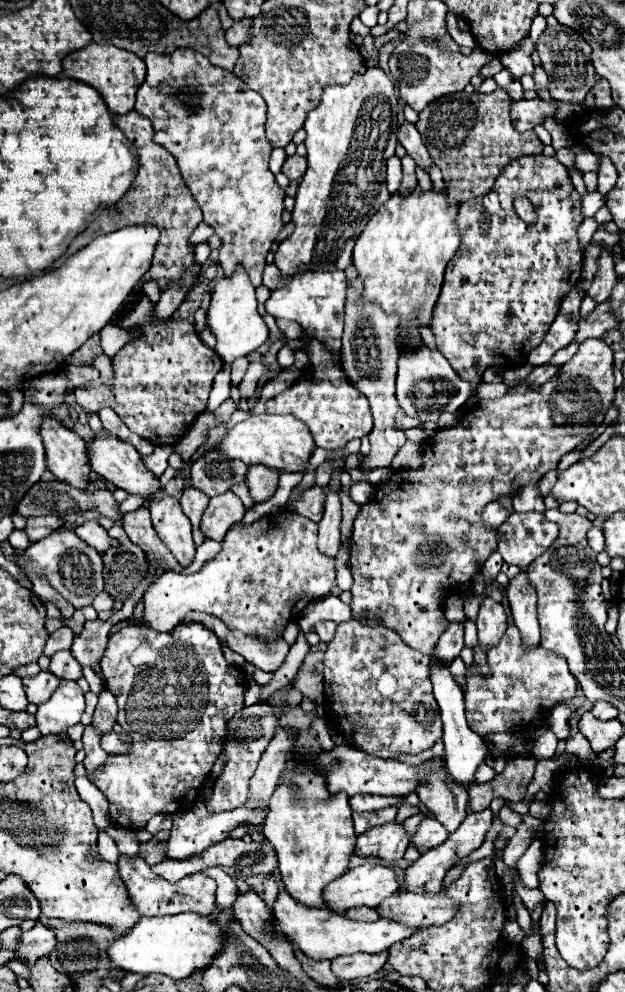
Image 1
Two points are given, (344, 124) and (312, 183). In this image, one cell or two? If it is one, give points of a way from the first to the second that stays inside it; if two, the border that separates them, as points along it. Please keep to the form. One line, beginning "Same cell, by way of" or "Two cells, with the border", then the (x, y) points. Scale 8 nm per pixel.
Same cell, by way of (315, 180)

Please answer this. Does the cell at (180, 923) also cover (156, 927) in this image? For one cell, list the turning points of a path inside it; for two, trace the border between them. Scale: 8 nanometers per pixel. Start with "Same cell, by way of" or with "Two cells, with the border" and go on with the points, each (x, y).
Same cell, by way of (168, 929)

